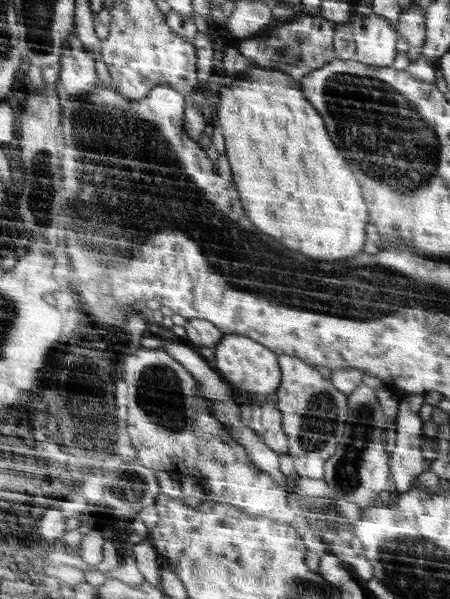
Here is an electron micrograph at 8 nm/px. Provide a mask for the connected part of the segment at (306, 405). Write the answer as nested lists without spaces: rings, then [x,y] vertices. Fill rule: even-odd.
[[[280,354],[280,366],[284,379],[275,391],[275,397],[277,407],[283,413],[284,431],[288,434],[288,454],[299,477],[321,479],[324,477],[324,467],[343,435],[345,419],[348,418],[348,396],[301,358]]]

